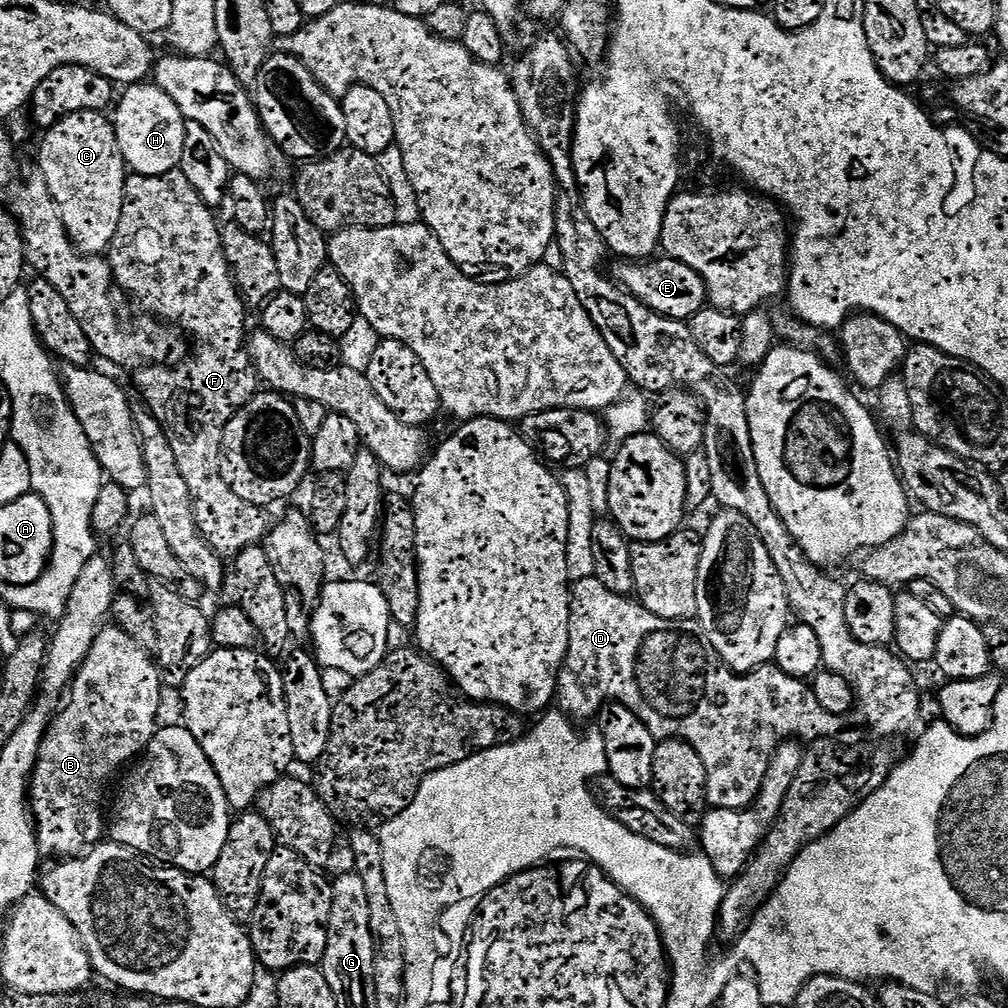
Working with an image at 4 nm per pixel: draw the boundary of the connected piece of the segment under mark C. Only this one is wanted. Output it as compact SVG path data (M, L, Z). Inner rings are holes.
M104 112L70 113L43 133L44 141L40 144L38 167L45 174L50 194L62 210L62 222L65 223L69 239L78 238L75 246L84 254L107 253L114 230L118 230L118 218L122 218L126 165L118 146L116 125L106 117Z

